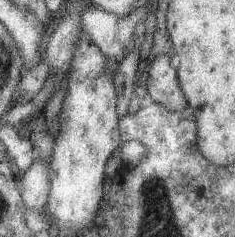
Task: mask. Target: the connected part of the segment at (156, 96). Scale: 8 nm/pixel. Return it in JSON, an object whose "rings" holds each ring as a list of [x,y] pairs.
{"rings":[[[158,55],[151,62],[145,88],[153,103],[170,111],[182,111],[188,107],[183,91],[179,88],[173,58]]]}

